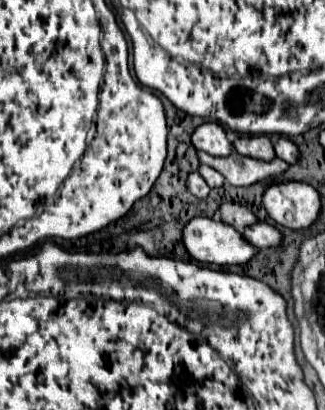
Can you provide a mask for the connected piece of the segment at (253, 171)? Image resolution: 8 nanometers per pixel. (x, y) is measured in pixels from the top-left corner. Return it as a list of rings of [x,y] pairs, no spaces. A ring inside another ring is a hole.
[[[200,151],[198,157],[202,163],[220,171],[226,177],[226,181],[230,185],[236,185],[236,187],[248,187],[248,185],[254,185],[258,181],[276,177],[290,167],[282,159],[260,161],[260,159],[244,157],[240,153],[232,153],[230,157],[212,157],[212,155]]]

